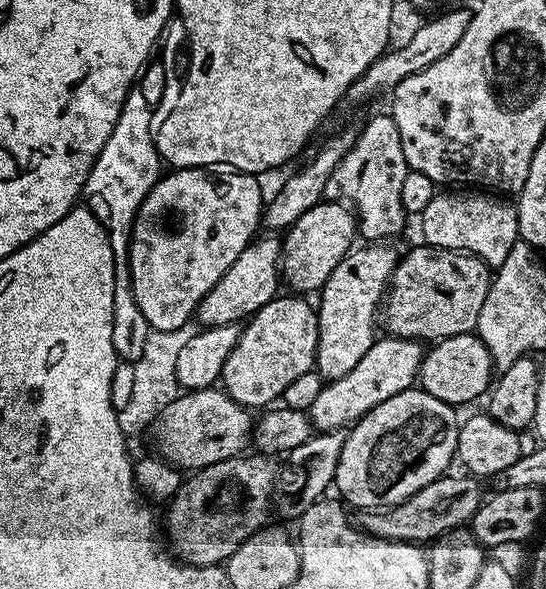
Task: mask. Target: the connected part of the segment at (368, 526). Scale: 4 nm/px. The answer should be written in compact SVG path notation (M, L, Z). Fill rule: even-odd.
M473 476L449 477L437 478L431 484L427 484L427 488L419 488L419 492L415 492L415 496L407 496L407 500L394 506L358 513L358 518L355 518L356 525L365 533L388 542L411 542L414 544L432 543L434 540L442 538L447 531L464 527L472 519L476 510L481 507L482 483Z

